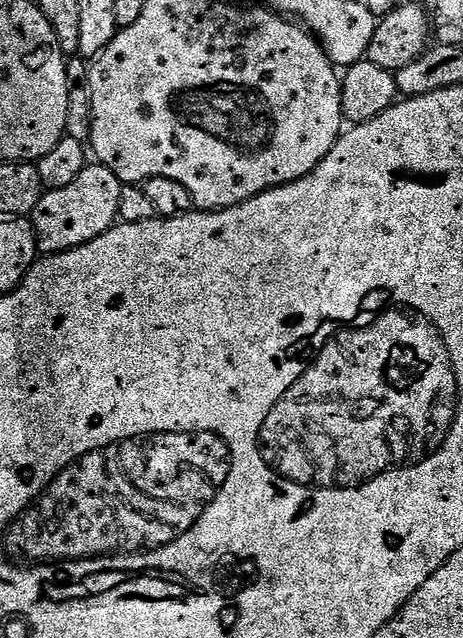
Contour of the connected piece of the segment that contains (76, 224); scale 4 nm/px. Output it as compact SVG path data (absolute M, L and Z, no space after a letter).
M92 162L82 170L82 174L78 174L78 178L74 178L74 182L70 182L70 186L45 191L30 213L37 249L44 254L65 252L101 236L117 223L121 187L119 178L105 164Z

